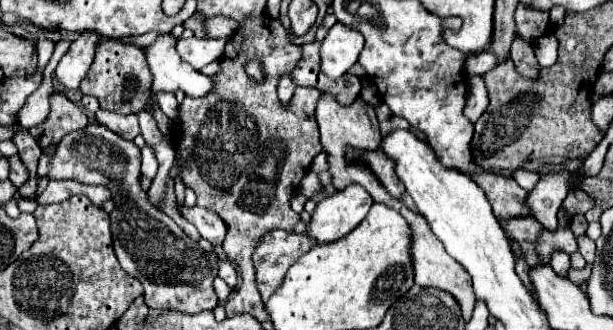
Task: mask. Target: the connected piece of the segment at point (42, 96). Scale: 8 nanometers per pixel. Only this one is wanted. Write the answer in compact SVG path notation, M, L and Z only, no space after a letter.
M60 40L60 42L56 44L54 54L52 54L48 66L44 68L44 82L42 82L40 88L26 100L26 108L22 108L22 114L24 114L26 118L22 118L22 122L20 122L20 124L26 126L26 130L46 120L46 116L48 116L48 112L50 112L48 96L52 94L52 72L54 72L54 68L56 68L58 60L62 58L62 54L68 50L68 46L70 46L70 40Z

